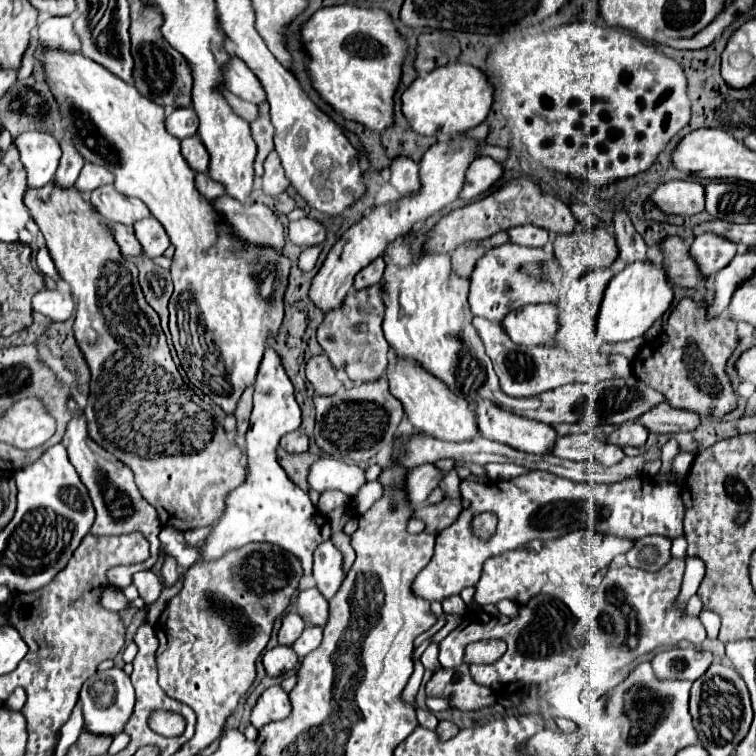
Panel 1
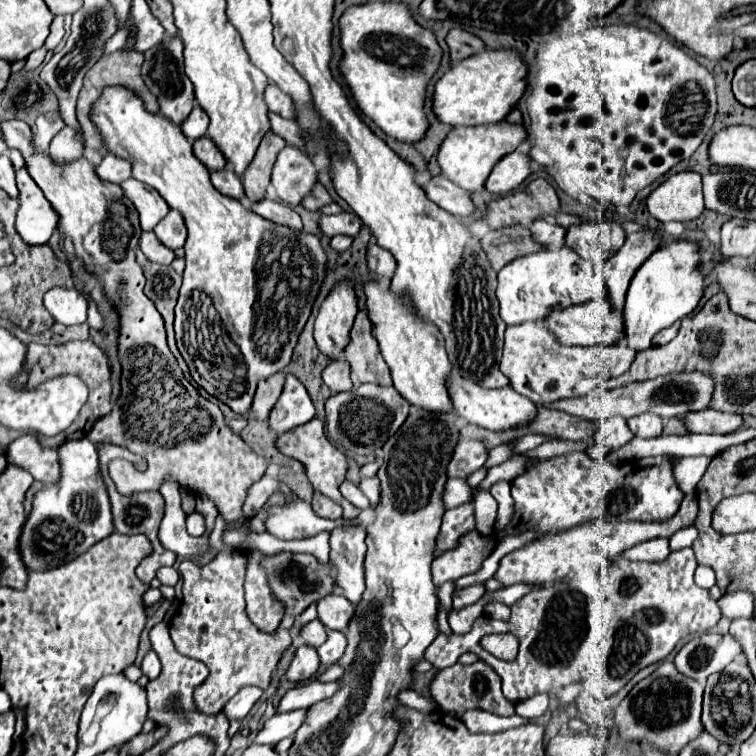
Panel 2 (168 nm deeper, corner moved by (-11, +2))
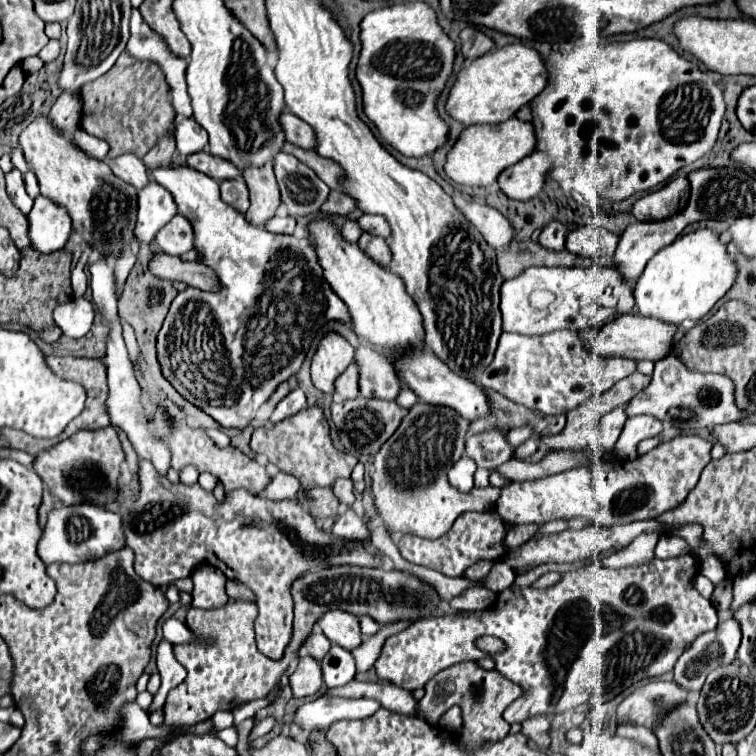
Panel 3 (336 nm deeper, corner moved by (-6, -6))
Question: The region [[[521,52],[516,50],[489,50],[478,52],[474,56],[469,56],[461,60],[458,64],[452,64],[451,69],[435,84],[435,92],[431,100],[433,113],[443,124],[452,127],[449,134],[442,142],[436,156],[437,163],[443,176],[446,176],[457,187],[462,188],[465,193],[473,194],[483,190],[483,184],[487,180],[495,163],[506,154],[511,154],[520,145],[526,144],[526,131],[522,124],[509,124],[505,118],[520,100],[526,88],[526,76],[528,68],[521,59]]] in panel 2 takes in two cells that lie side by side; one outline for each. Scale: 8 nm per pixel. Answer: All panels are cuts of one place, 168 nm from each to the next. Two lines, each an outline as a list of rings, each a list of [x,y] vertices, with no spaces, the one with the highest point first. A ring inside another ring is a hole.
[[[489,50],[484,52],[478,52],[474,56],[469,56],[465,60],[461,60],[458,64],[452,64],[451,69],[435,84],[435,92],[431,100],[431,108],[433,113],[443,124],[448,127],[454,126],[475,126],[475,125],[487,125],[496,124],[496,122],[502,122],[506,118],[507,114],[520,100],[523,92],[526,88],[526,76],[528,68],[521,59],[521,52],[516,50]]]
[[[505,119],[496,124],[454,126],[442,142],[436,160],[443,176],[462,188],[465,193],[473,194],[483,190],[483,184],[497,161],[524,144],[526,144],[524,126],[509,124]]]

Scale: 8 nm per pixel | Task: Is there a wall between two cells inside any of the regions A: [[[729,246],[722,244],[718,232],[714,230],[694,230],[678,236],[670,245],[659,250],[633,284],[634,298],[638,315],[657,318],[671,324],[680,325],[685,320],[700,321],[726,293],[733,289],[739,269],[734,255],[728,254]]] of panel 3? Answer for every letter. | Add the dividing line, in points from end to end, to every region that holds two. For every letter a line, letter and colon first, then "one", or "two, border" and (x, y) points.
A: one

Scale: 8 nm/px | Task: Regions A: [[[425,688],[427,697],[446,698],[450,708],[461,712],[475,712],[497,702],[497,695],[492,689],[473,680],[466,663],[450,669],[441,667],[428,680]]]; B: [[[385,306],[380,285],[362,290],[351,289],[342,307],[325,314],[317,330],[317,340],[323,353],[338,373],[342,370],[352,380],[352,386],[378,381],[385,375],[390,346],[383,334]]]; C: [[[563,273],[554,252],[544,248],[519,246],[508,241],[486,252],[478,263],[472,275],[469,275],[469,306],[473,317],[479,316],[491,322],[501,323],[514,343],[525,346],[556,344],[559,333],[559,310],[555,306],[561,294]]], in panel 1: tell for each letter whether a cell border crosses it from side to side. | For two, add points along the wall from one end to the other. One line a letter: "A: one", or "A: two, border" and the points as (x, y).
A: one
B: one
C: two, border (554, 303), (538, 302), (526, 304), (510, 311), (501, 322)

